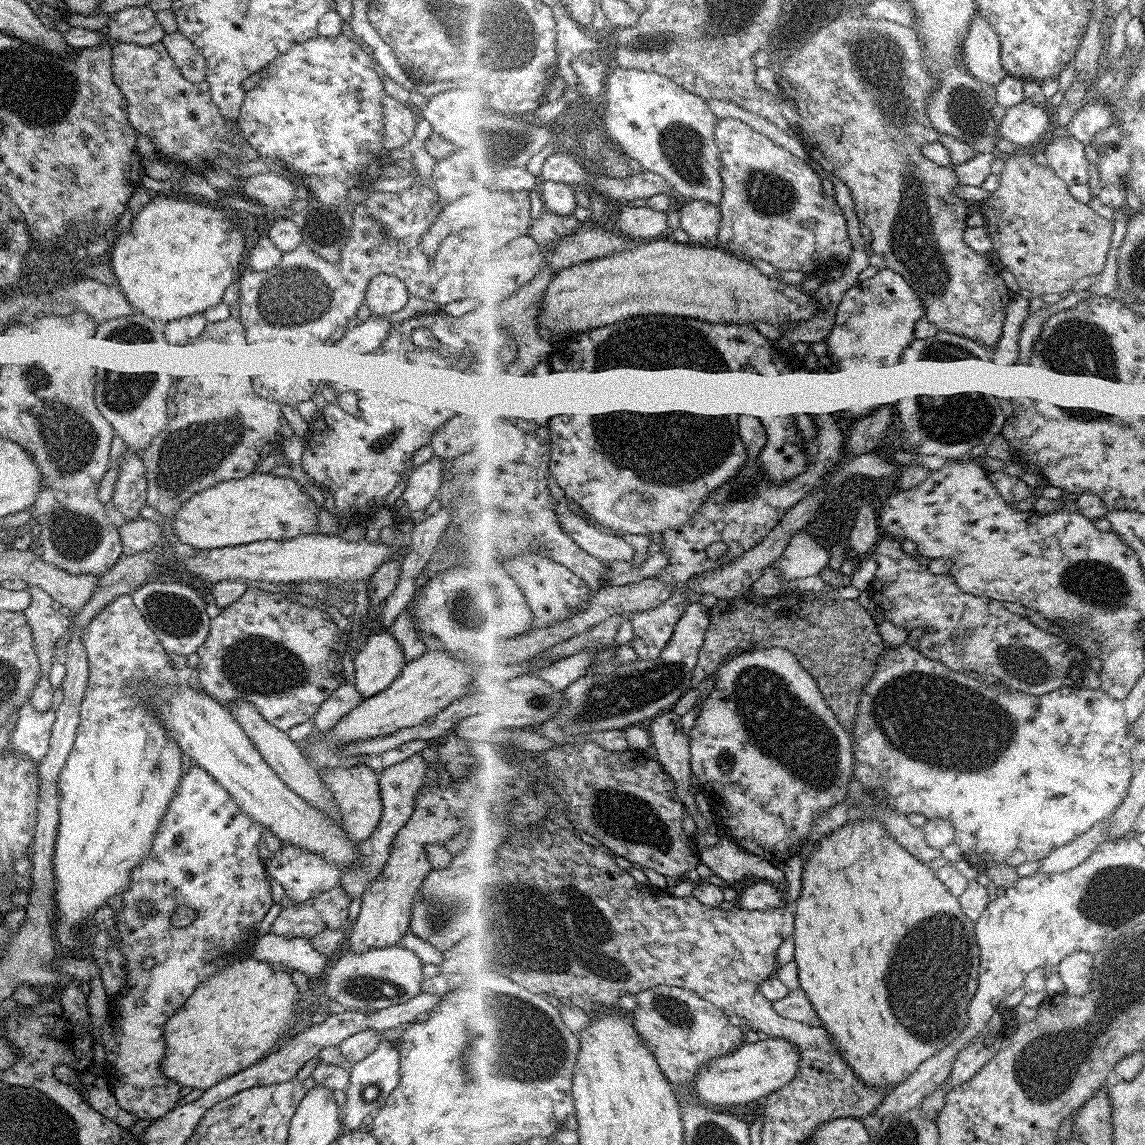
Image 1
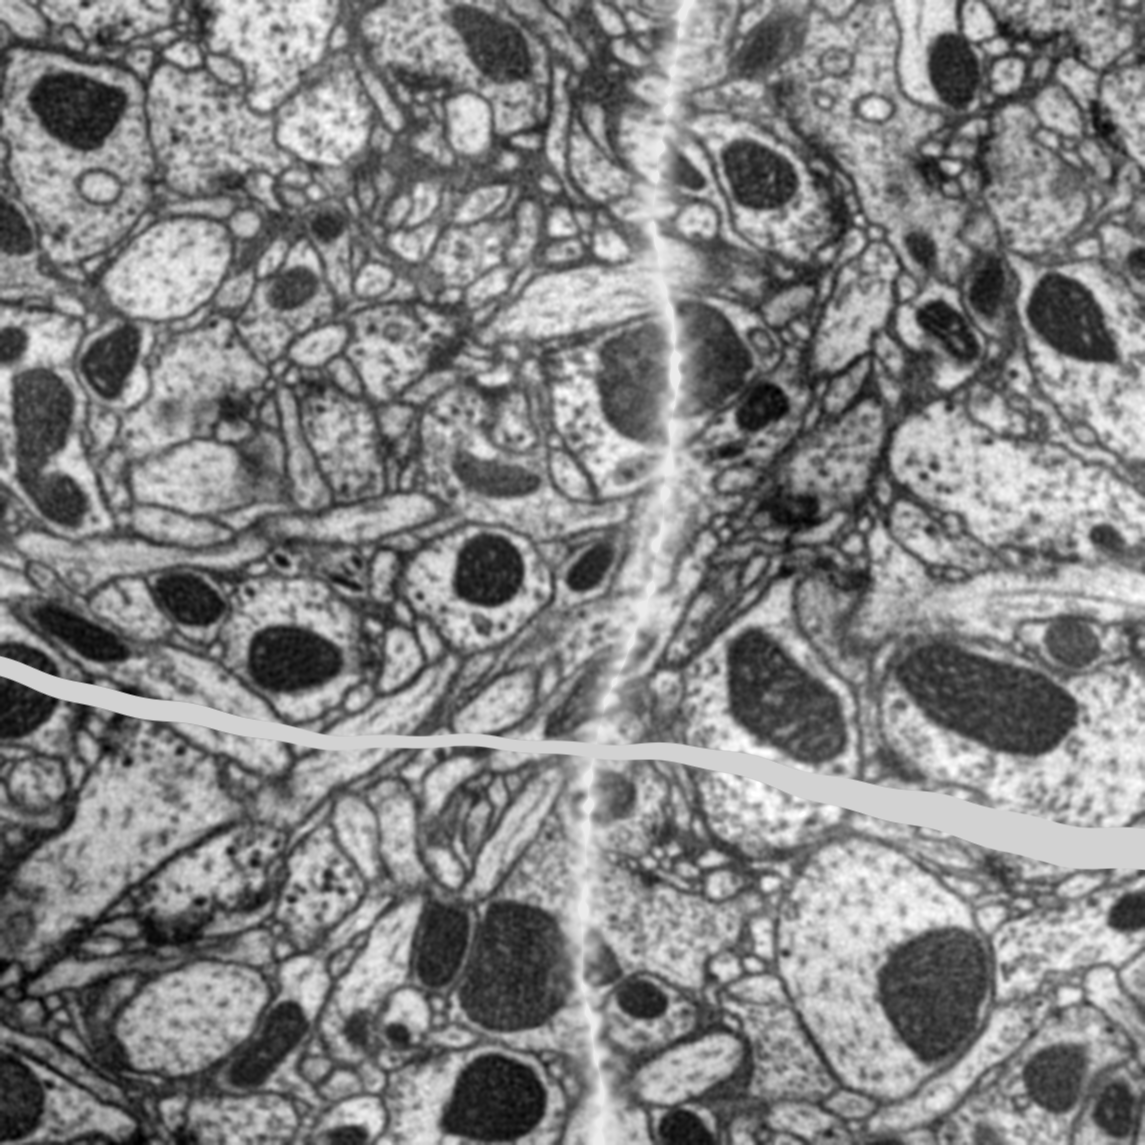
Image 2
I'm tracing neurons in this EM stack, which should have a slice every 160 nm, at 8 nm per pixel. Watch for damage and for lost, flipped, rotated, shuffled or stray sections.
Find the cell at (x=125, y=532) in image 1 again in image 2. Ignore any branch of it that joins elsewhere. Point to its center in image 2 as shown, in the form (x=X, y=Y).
(x=160, y=524)

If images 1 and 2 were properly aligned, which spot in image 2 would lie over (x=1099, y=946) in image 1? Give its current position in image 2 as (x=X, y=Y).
(x=1121, y=954)

